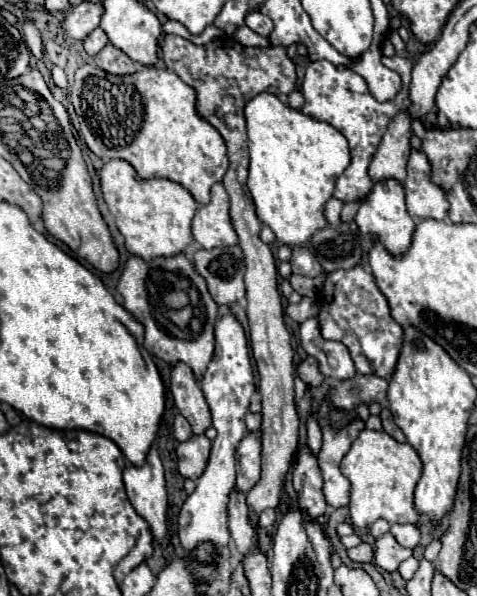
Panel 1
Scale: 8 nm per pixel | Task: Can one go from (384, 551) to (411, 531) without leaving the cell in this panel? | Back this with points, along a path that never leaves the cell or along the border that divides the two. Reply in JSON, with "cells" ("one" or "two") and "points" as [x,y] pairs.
{"cells":"two","points":[[390,532],[393,534],[393,537],[395,537],[395,539],[399,542],[399,545],[415,550]]}

